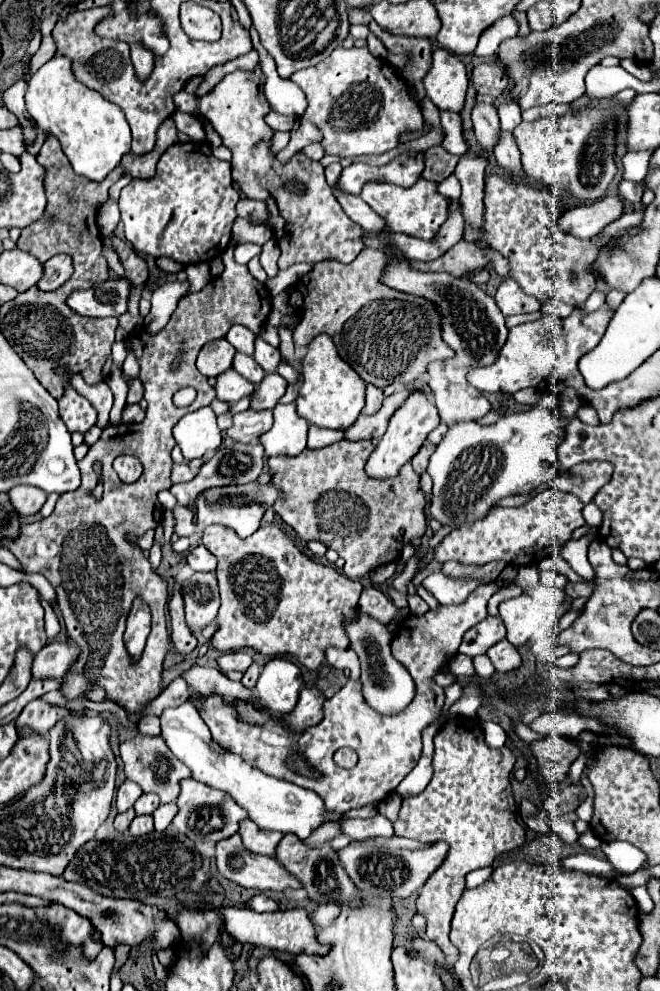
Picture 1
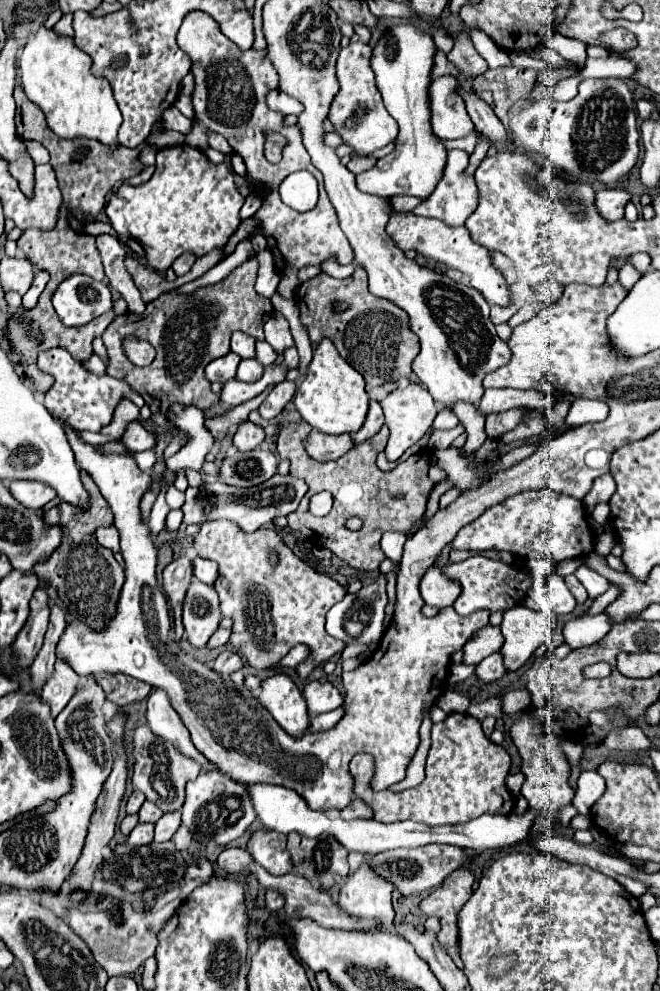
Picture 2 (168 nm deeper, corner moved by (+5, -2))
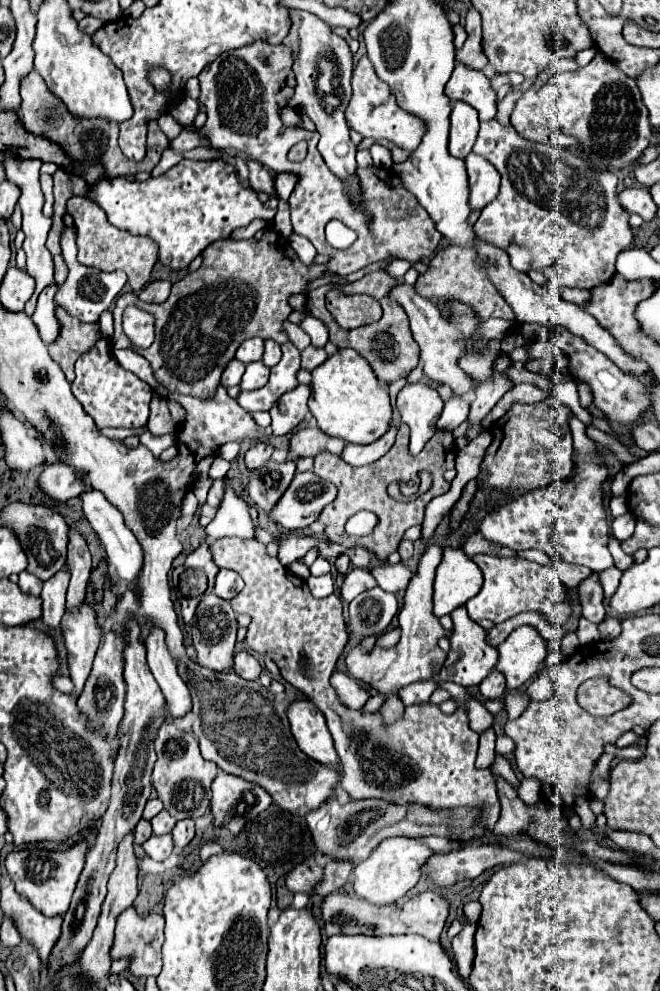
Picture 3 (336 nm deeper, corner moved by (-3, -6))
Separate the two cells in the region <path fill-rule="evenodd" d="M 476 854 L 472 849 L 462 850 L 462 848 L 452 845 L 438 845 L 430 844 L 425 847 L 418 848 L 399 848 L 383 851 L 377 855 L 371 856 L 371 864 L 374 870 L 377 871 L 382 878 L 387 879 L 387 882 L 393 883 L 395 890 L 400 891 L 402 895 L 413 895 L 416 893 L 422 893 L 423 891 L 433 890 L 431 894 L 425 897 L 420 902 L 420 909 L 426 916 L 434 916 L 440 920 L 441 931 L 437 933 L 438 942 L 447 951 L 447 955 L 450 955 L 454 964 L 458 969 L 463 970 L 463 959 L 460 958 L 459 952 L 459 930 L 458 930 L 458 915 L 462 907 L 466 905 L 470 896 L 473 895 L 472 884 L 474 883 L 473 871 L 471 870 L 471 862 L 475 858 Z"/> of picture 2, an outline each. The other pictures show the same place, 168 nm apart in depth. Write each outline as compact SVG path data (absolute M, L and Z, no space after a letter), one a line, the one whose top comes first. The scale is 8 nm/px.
M430 844L418 848L399 848L383 851L369 858L374 870L387 882L393 883L395 890L402 895L413 895L423 891L435 890L453 871L457 871L468 860L462 848L452 845Z
M466 849L465 853L468 854L468 860L465 864L457 871L447 877L444 882L438 886L437 889L433 890L431 894L425 897L422 902L420 902L420 909L426 916L434 916L440 920L441 931L437 933L438 942L447 951L447 955L450 955L454 964L458 969L463 970L463 959L460 958L459 952L459 930L458 930L458 915L462 907L466 905L470 896L473 895L472 884L474 883L473 871L471 870L471 862L478 854L476 854L472 849Z

